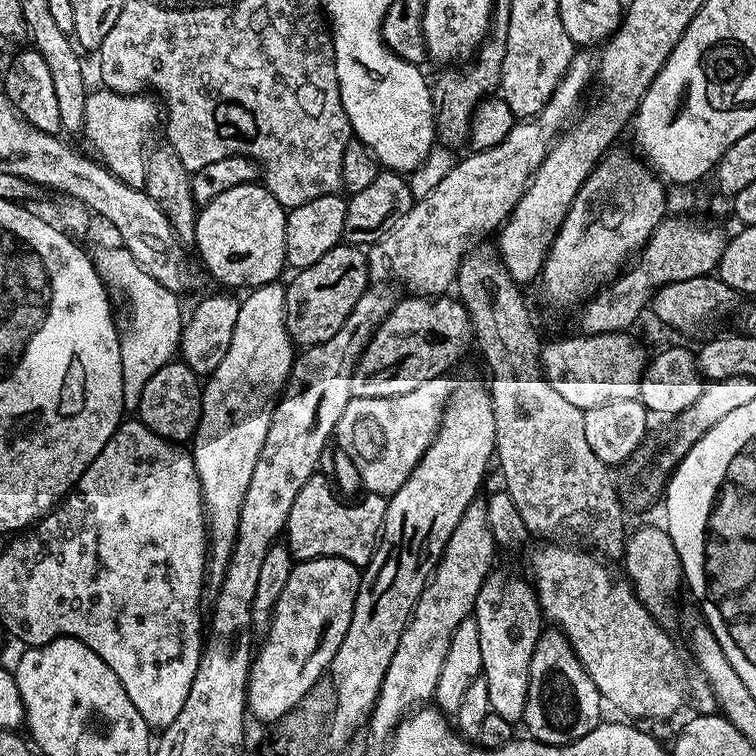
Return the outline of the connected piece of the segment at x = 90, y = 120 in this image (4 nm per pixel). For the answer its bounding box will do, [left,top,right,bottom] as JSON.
[83,91,161,188]

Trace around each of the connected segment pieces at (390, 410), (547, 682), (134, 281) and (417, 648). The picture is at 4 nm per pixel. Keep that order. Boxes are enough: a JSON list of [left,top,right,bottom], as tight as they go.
[[334,375,454,497],[522,630,602,744],[94,246,184,410],[366,502,496,745]]

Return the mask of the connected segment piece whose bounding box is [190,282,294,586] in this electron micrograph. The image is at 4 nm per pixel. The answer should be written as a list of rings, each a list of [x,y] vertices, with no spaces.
[[[280,282],[263,284],[261,288],[251,289],[245,295],[248,297],[240,300],[230,350],[226,350],[226,358],[218,362],[202,388],[200,421],[190,441],[190,455],[204,499],[204,518],[208,526],[206,580],[213,586],[219,586],[226,574],[238,534],[243,499],[265,445],[271,415],[292,368],[294,345],[284,321],[284,290],[285,285]]]

